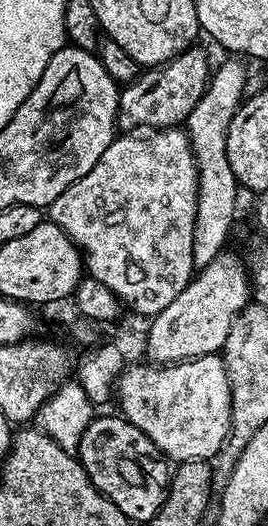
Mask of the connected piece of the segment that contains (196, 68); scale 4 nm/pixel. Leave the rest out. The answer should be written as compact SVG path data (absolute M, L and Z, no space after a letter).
M198 46L185 48L167 64L147 67L119 91L117 127L130 134L135 130L161 130L185 125L205 94L211 75L212 64L210 66L206 61Z

